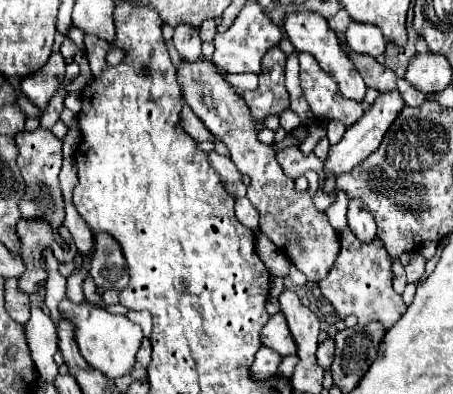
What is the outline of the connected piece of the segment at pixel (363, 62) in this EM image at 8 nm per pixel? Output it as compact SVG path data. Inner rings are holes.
M338 33L338 37L342 37L342 47L344 47L344 51L350 55L350 59L354 59L354 69L362 75L362 79L364 79L364 83L366 83L368 87L374 87L374 89L378 89L380 93L396 89L396 75L394 75L388 67L380 65L374 57L358 55L356 51L350 51L350 49L346 47L346 37L340 35L340 33Z

